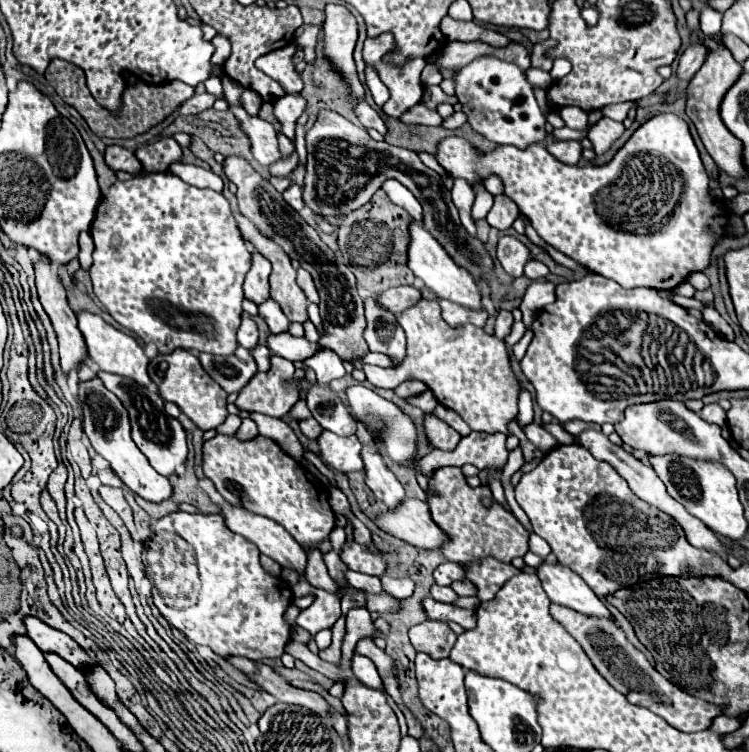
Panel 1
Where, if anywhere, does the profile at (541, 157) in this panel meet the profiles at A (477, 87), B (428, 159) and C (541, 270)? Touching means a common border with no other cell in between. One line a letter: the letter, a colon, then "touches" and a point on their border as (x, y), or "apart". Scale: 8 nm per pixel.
A: touches (518, 146)
B: touches (440, 165)
C: apart

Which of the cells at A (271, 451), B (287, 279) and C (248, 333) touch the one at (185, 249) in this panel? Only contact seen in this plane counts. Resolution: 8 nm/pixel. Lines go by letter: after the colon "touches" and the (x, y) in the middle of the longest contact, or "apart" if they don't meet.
A: apart
B: touches (238, 227)
C: touches (237, 331)

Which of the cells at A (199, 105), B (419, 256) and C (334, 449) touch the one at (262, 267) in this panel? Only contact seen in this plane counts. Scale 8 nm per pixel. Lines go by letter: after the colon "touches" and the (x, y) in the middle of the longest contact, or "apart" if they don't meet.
A: apart
B: apart
C: apart

